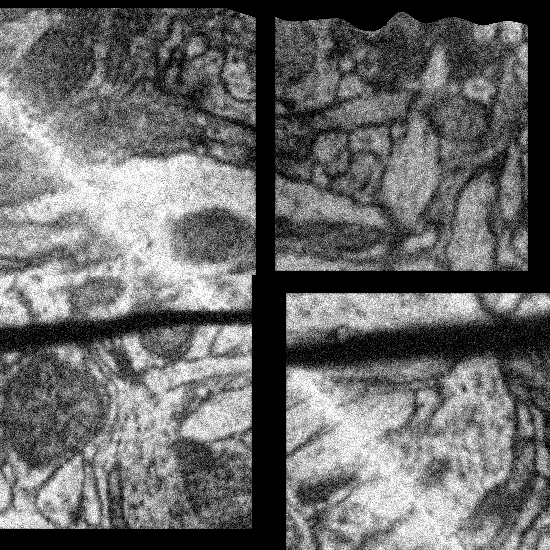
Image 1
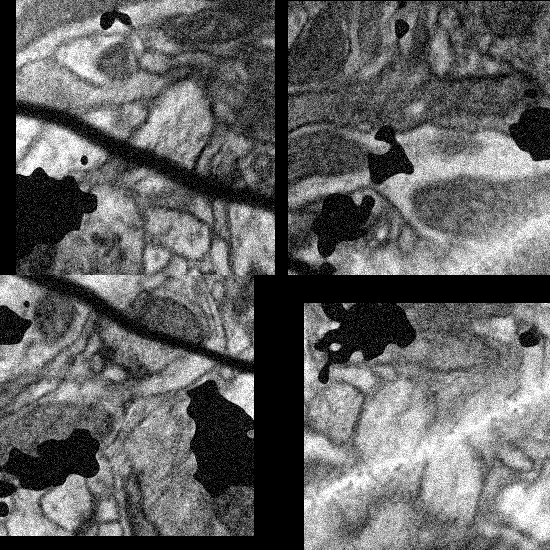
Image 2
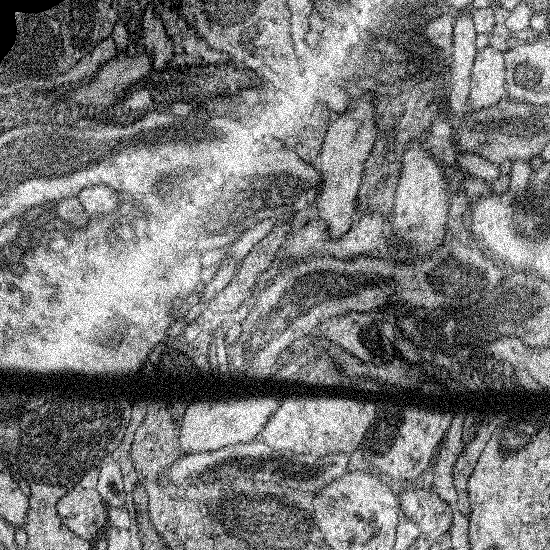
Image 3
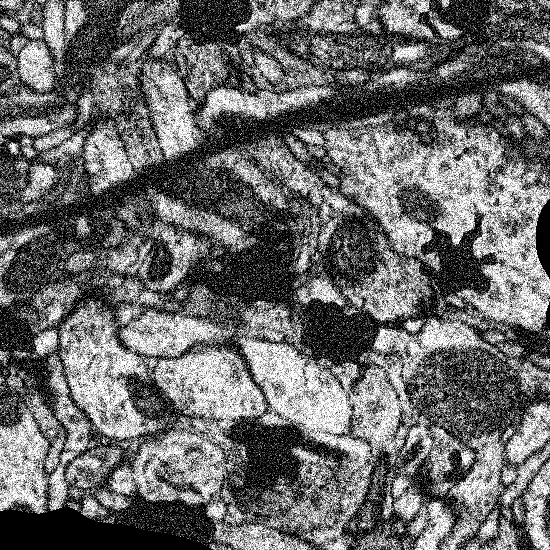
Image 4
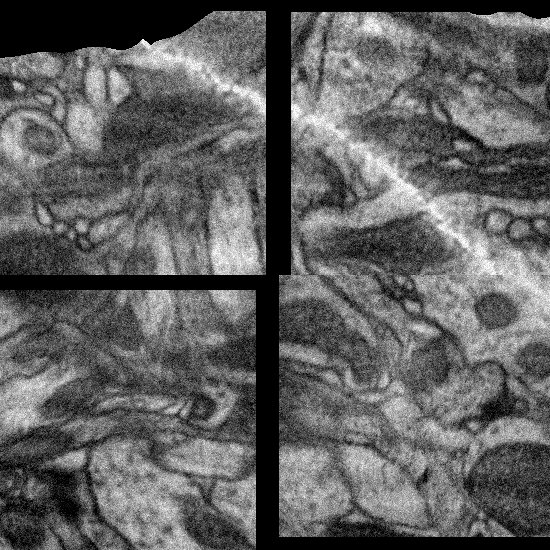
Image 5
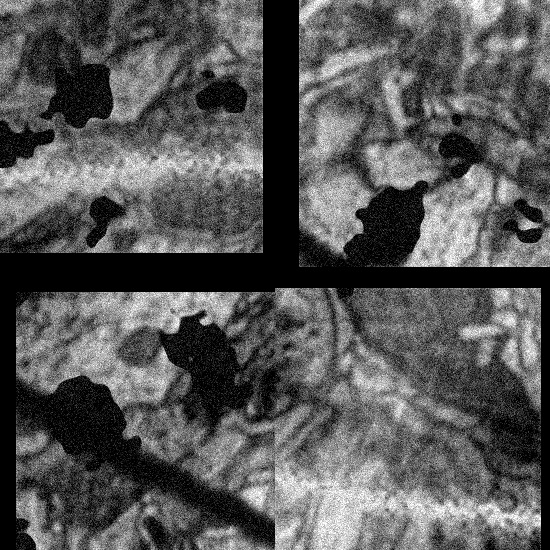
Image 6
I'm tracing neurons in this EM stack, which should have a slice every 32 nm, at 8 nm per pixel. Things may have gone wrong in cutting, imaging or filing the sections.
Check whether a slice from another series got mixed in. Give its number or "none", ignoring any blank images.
none

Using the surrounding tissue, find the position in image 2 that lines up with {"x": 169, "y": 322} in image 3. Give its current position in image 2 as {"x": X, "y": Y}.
{"x": 144, "y": 276}

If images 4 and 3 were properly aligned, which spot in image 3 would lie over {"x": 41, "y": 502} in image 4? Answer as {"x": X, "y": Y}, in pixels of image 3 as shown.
{"x": 471, "y": 549}

